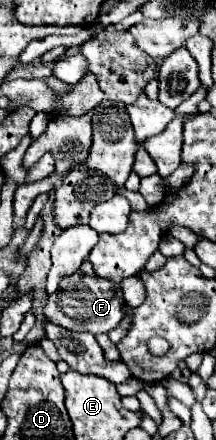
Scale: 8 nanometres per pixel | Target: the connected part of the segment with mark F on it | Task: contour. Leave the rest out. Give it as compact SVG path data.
M86 260L78 272L66 276L60 282L58 292L48 296L48 302L44 306L44 316L50 322L56 322L68 330L76 330L76 332L92 332L96 334L106 334L108 330L116 328L122 320L122 306L124 306L124 298L122 298L122 288L120 284L112 284L108 280L100 280L94 270L92 264Z

